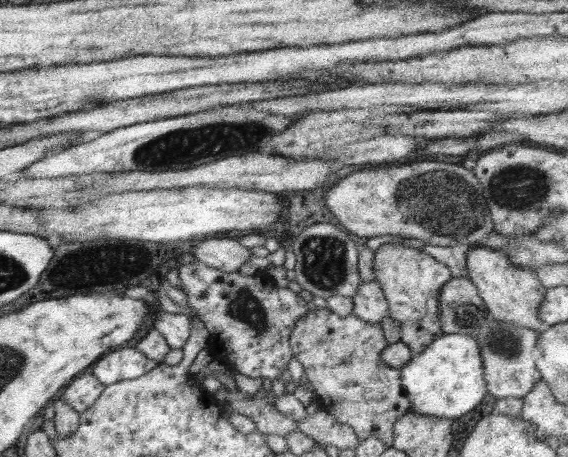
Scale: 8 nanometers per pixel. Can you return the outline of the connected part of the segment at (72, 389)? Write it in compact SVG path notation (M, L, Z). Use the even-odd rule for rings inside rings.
M79 373L72 378L72 381L65 388L65 392L63 392L61 397L67 402L69 408L73 408L75 412L81 414L98 400L103 389L104 384L101 384L93 376L93 373Z

